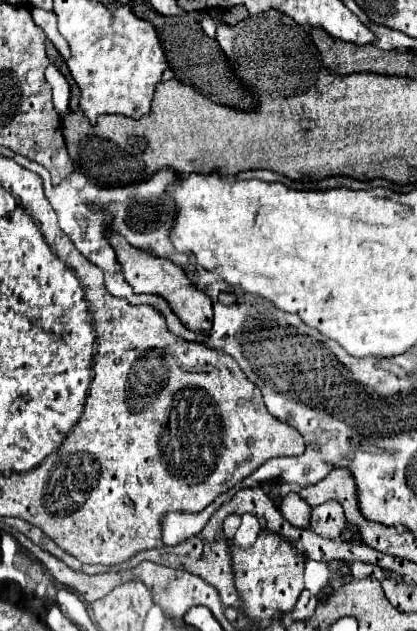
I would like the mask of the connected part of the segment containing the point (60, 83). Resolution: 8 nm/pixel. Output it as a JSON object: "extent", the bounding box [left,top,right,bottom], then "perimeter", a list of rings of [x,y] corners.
{"extent":[47,65,69,115],"perimeter":[[[55,65],[47,67],[47,83],[53,89],[53,105],[55,105],[57,113],[65,115],[67,107],[69,107],[69,83],[65,77],[61,77],[61,73],[57,71]]]}

